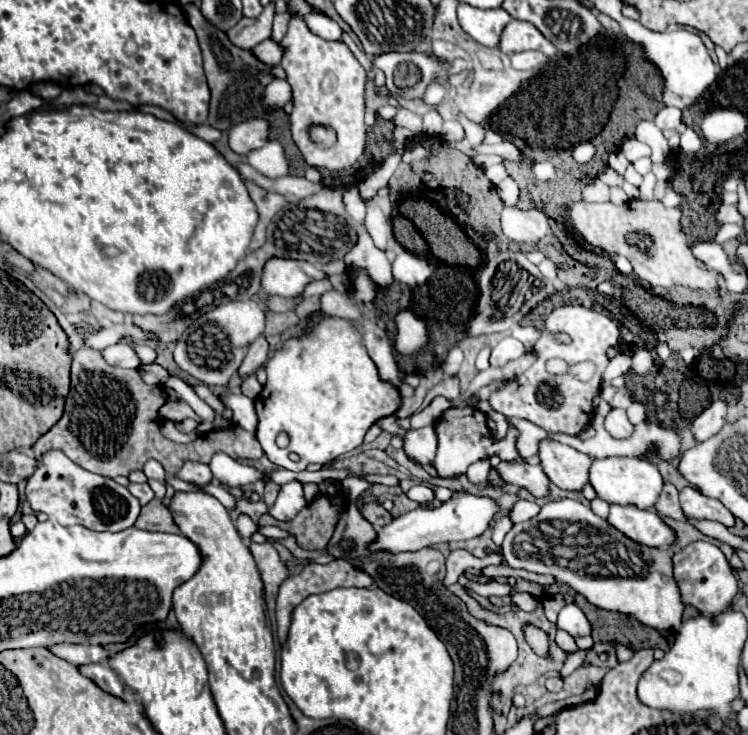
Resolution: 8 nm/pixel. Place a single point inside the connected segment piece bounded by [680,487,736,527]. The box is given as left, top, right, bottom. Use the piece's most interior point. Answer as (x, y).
(694, 504)

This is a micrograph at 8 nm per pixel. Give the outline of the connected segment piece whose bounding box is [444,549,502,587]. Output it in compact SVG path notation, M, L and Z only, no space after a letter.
M456 549L456 551L452 551L452 553L448 555L448 559L446 559L448 575L446 575L446 579L444 579L444 587L454 585L454 583L458 581L458 577L460 577L466 569L470 569L470 567L474 567L474 569L480 571L480 569L484 569L484 567L488 567L488 565L496 565L496 563L500 563L500 561L502 561L502 557L500 557L498 553L492 553L492 555L484 557L484 559L476 559L476 557L472 557L468 551Z

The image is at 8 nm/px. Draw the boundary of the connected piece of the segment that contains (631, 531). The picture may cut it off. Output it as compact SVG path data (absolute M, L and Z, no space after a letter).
M610 505L608 523L614 525L620 533L624 533L628 539L656 549L668 549L676 545L678 537L672 527L668 527L660 515L652 509L638 509L638 507L622 507L622 505Z

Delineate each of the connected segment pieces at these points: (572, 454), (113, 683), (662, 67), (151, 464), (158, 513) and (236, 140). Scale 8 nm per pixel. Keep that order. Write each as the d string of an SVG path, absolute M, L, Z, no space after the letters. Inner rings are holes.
M546 439L540 443L538 457L550 483L560 489L582 491L582 487L590 481L592 459L568 445Z
M90 663L90 665L80 665L78 671L82 675L86 675L88 679L92 679L100 689L104 689L110 695L122 697L124 689L122 689L122 681L120 677L108 667L108 663Z
M620 13L616 15L618 23L622 25L626 37L636 43L640 49L642 49L642 55L648 63L652 63L658 73L662 75L664 79L664 87L672 93L676 93L678 97L690 97L690 99L696 99L700 97L706 89L708 89L708 83L712 79L716 79L718 75L718 65L710 59L710 53L704 45L704 41L692 33L692 31L686 31L686 29L678 29L678 31L650 31L646 29L644 25L640 25L638 21L632 21L632 19L626 19L622 17Z
M148 461L144 465L144 473L146 473L148 479L164 479L164 469L158 461Z
M152 499L142 507L134 527L146 531L160 531L160 533L178 533L178 527L174 527L174 521L170 519L168 507L164 507L158 499Z
M250 119L230 129L230 147L238 155L248 155L268 143L268 121Z

